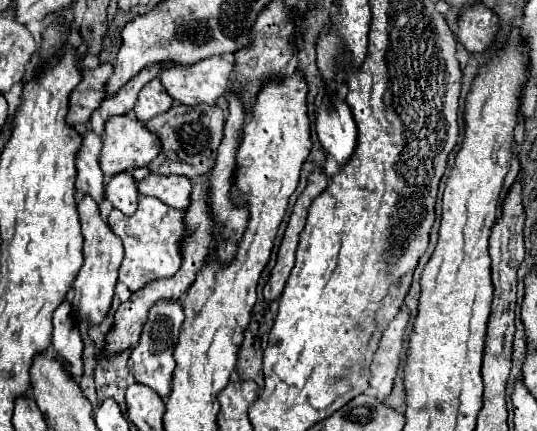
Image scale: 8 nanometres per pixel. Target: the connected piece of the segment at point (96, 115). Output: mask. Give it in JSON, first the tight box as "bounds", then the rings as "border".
{"bounds":[91,64,161,136],"border":[[[155,64],[155,66],[147,66],[143,68],[135,78],[131,78],[131,82],[127,82],[119,92],[117,96],[109,96],[101,102],[101,106],[93,112],[91,116],[91,128],[95,134],[103,136],[103,126],[107,122],[107,118],[111,116],[117,116],[117,114],[129,114],[133,104],[135,104],[135,98],[139,94],[139,90],[149,82],[153,80],[161,70],[161,64]]]}

